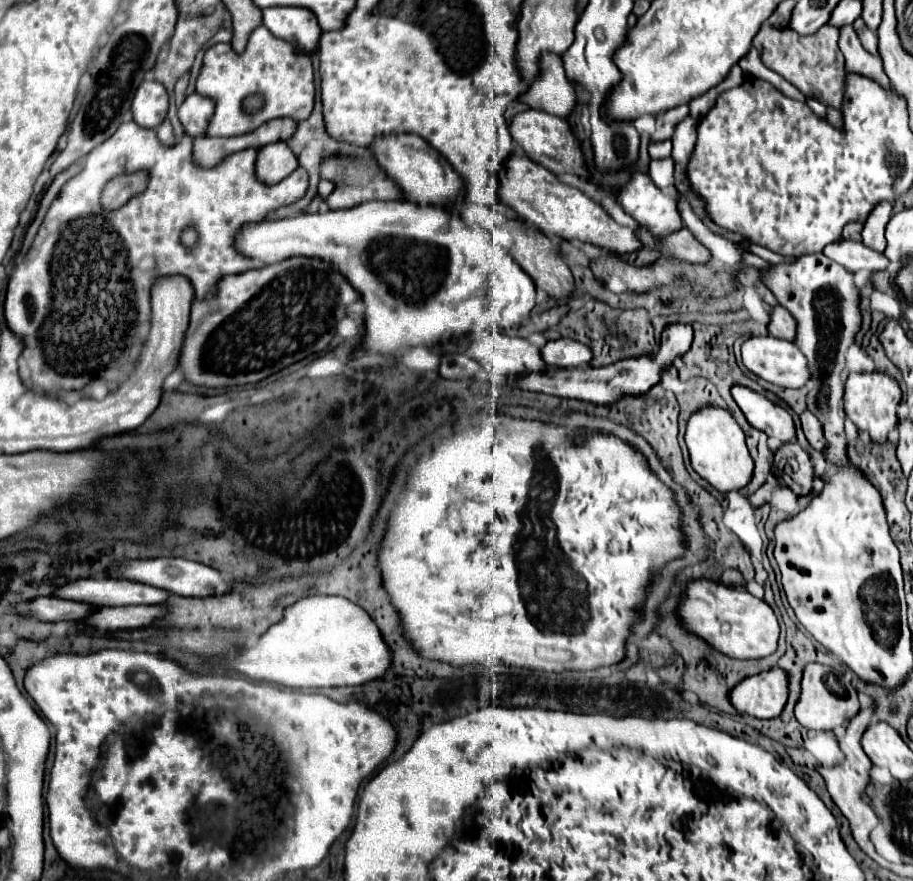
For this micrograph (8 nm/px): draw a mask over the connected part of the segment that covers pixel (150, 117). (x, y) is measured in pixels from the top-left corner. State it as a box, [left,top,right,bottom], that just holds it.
[131,81,167,129]

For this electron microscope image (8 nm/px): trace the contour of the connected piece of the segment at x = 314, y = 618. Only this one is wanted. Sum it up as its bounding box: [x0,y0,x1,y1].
[223,597,393,689]

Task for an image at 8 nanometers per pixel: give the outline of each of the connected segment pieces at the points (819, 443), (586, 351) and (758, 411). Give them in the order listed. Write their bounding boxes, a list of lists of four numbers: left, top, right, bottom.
[[801,411,825,451],[543,339,593,367],[731,387,795,443]]

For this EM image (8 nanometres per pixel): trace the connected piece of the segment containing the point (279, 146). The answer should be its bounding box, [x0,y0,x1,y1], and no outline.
[257,143,299,183]

